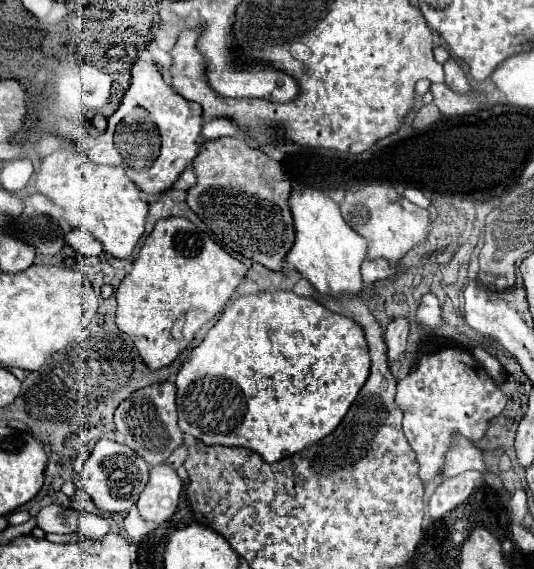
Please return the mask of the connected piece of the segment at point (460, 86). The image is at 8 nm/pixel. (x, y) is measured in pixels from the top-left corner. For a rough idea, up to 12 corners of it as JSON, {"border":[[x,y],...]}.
{"border":[[454,58],[446,60],[446,84],[468,92],[470,82]]}

